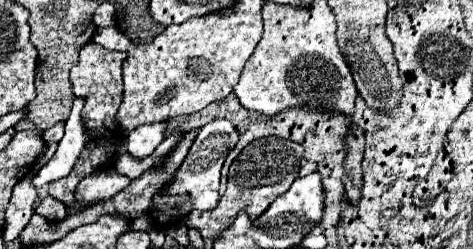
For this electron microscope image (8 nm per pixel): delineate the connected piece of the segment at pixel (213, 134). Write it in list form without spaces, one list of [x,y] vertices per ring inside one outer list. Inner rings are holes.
[[[214,119],[210,123],[206,123],[194,145],[192,145],[192,151],[186,155],[186,159],[182,161],[180,169],[176,171],[176,177],[172,179],[172,183],[166,187],[168,189],[168,195],[178,195],[182,199],[186,199],[184,203],[180,203],[180,211],[178,211],[178,217],[184,217],[188,215],[192,209],[204,209],[204,211],[210,211],[216,207],[218,203],[218,183],[220,183],[220,169],[224,165],[224,159],[228,155],[228,151],[238,143],[238,131],[236,127],[226,121],[226,119]]]

